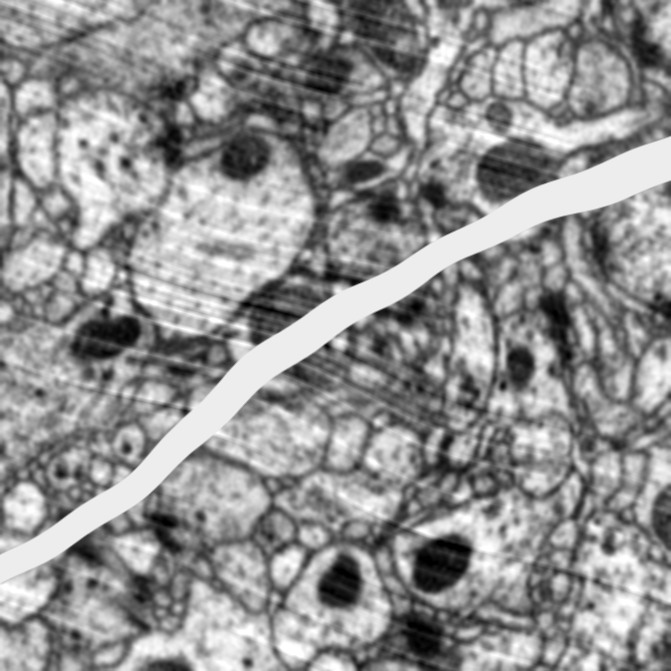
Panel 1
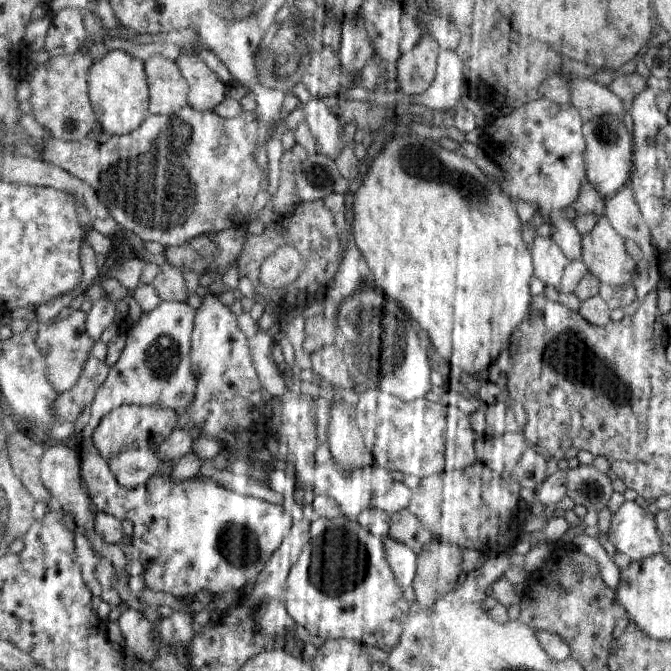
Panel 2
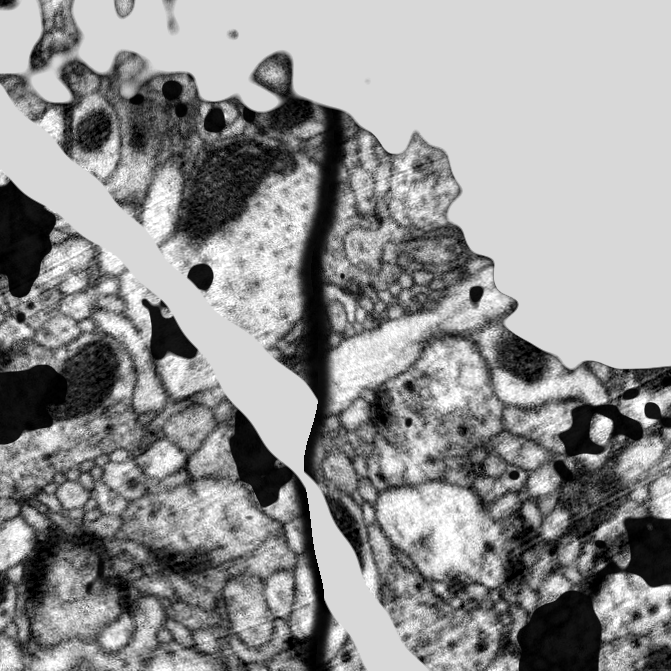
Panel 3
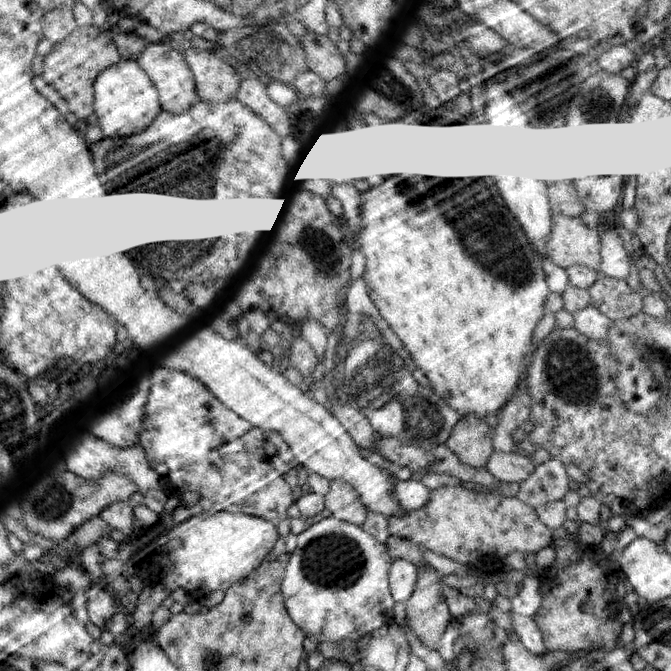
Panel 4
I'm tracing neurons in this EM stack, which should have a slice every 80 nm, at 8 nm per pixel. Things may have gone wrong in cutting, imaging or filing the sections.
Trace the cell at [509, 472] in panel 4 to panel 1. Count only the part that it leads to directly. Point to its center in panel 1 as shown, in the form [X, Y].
[162, 422]

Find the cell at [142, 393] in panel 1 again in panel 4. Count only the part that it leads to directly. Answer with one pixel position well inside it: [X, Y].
[471, 443]

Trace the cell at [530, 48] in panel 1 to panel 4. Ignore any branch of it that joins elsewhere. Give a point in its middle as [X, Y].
[128, 99]

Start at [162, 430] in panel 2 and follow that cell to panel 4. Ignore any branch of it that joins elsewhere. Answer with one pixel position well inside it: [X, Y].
[88, 455]

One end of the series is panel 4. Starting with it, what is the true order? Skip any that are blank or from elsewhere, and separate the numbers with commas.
4, 3, 2, 1

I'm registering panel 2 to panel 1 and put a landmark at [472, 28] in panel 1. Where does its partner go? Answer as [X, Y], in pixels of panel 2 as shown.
[211, 34]

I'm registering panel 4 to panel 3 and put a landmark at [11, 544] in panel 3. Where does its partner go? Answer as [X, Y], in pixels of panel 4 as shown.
[641, 563]

